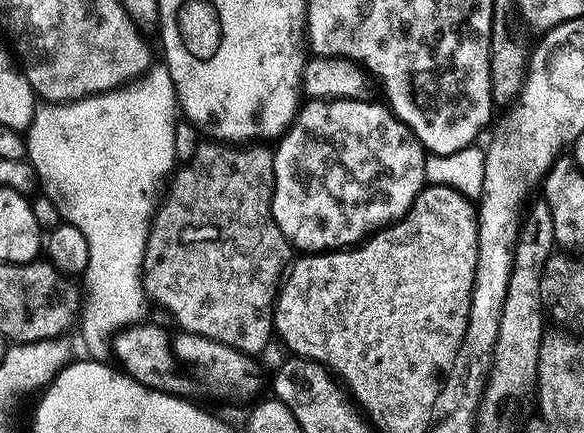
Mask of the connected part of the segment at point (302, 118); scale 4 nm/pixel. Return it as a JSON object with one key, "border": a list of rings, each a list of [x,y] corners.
{"border":[[[308,99],[295,115],[294,122],[290,128],[279,137],[274,145],[275,161],[273,162],[273,194],[271,195],[271,209],[273,218],[277,226],[281,226],[281,234],[291,243],[292,249],[300,253],[308,252],[336,252],[339,248],[354,248],[356,244],[363,243],[368,236],[378,232],[381,228],[386,228],[388,224],[394,224],[413,206],[417,194],[428,183],[425,174],[425,162],[428,153],[425,151],[423,144],[411,132],[411,127],[405,122],[401,122],[391,113],[386,103],[370,104],[370,99],[362,100],[313,100]]]}

